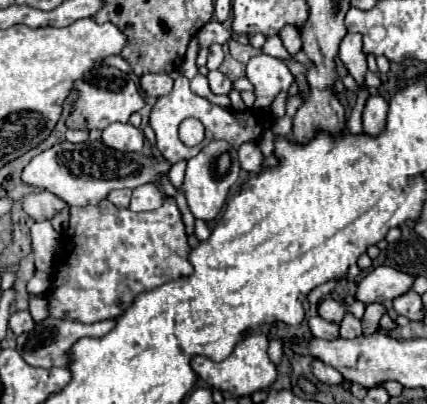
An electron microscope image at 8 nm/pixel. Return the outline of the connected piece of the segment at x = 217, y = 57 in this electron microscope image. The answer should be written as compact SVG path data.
M213 44L209 48L209 58L207 58L207 70L217 70L223 62L223 50L219 44Z

